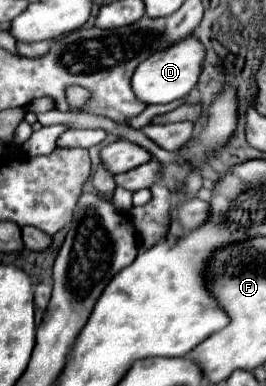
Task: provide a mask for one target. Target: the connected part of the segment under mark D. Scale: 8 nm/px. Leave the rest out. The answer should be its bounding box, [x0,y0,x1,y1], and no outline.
[131,37,205,105]

